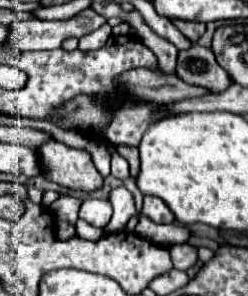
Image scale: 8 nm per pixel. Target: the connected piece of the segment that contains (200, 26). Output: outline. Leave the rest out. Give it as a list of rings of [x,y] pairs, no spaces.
[[[172,19],[172,23],[174,23],[190,41],[196,41],[196,39],[204,33],[204,29],[206,29],[206,25],[204,25],[204,23],[198,23],[198,21],[186,23],[186,21],[180,21],[180,19]]]

